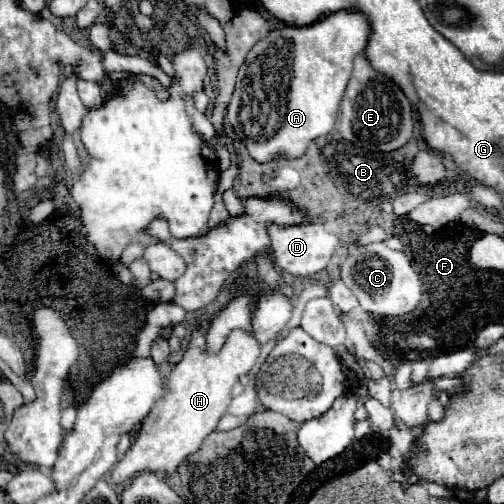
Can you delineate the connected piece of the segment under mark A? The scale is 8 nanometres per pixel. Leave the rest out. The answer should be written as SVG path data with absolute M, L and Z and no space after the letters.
M356 10L336 12L314 22L312 26L284 26L282 30L272 30L248 52L246 62L238 70L226 122L232 126L236 136L240 124L242 142L256 162L272 162L274 158L300 158L314 138L326 136L334 128L338 106L352 74L352 62L364 52L368 38L370 26L366 14Z

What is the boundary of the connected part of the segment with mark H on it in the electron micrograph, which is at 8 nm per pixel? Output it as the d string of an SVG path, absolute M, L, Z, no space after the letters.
M198 324L198 328L192 330L182 362L178 362L168 374L168 394L156 402L148 418L142 422L136 442L116 462L112 482L124 482L126 478L132 478L144 470L172 474L178 464L186 456L194 454L204 438L216 428L224 410L230 406L232 386L254 368L260 356L260 344L250 332L232 330L216 354L206 352L206 332L208 324Z

